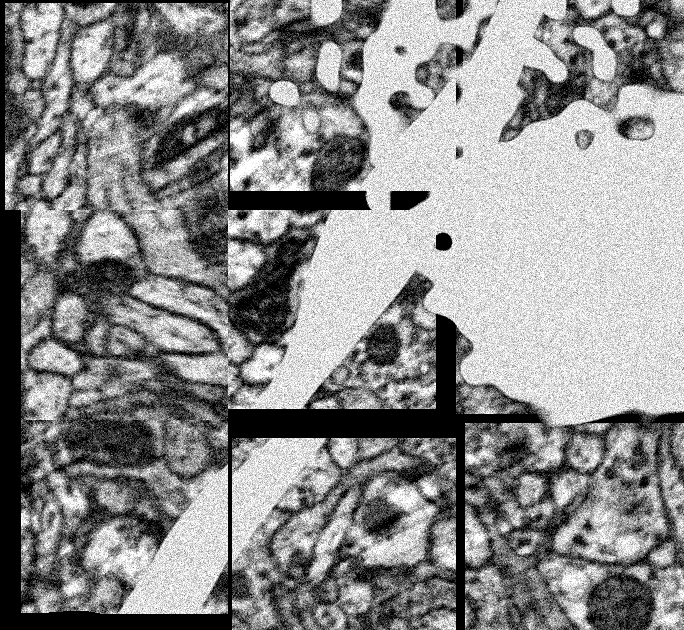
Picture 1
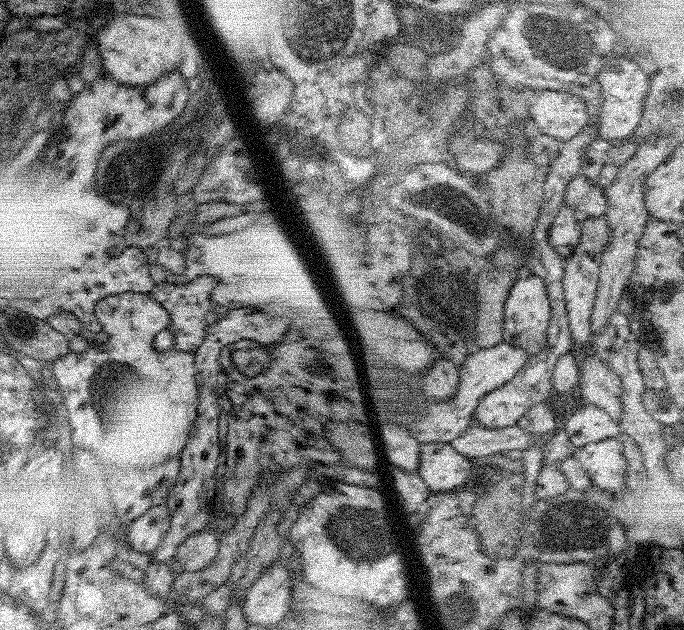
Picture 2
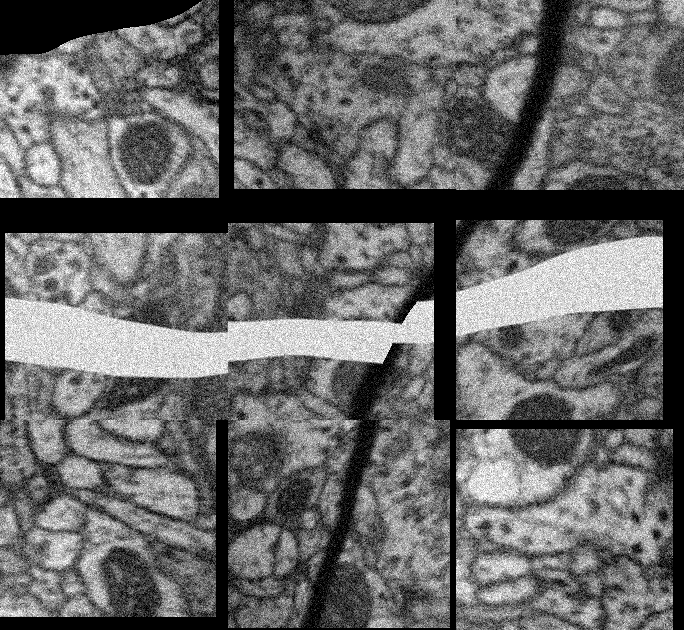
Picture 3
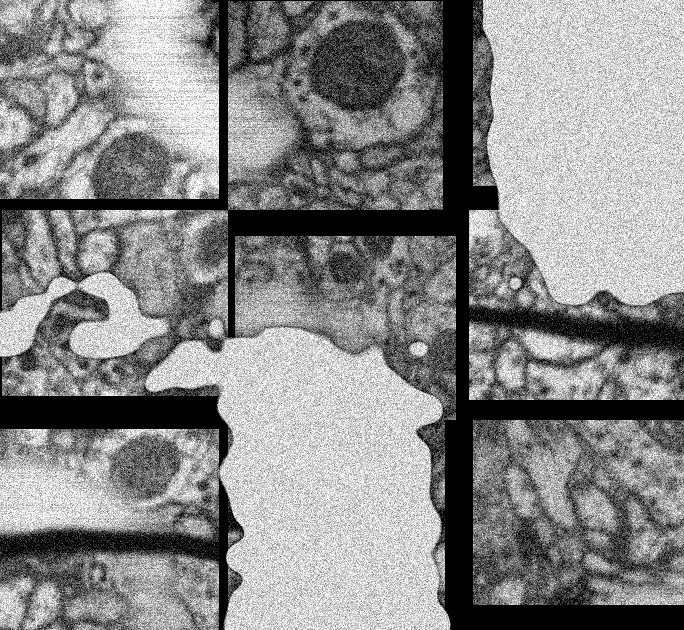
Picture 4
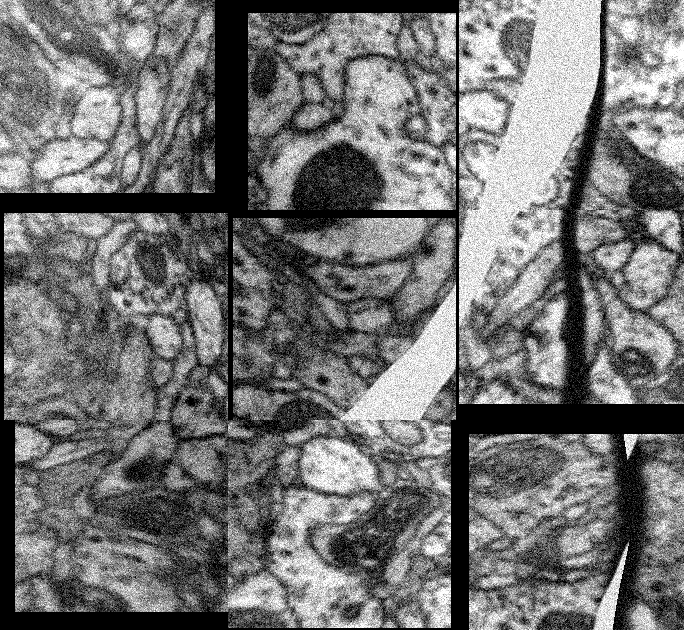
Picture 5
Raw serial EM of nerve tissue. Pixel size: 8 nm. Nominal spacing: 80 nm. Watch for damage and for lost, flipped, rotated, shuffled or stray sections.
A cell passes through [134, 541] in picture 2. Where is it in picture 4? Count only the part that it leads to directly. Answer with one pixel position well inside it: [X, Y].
[87, 10]

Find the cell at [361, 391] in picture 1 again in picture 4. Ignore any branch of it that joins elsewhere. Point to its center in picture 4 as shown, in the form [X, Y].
[106, 608]

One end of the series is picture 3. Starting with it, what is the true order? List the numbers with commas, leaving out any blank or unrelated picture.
3, 4, 5, 2, 1

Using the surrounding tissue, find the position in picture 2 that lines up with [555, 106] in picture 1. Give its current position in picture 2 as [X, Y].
[138, 184]

